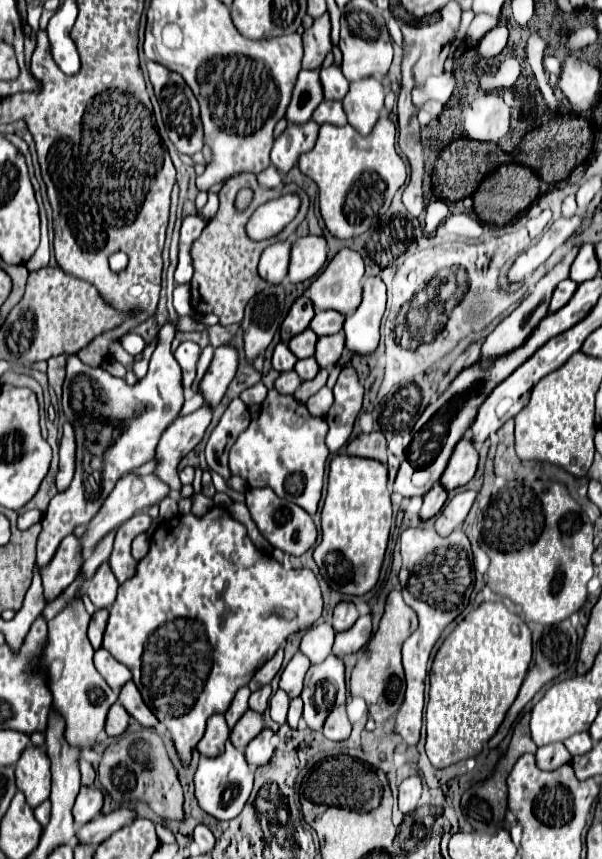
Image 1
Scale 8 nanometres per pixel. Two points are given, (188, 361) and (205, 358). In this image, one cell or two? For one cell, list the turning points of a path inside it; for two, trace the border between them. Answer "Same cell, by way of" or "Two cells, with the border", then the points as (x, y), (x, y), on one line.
Two cells, with the border (191, 393), (192, 385), (196, 379), (197, 363), (202, 352), (202, 349)

